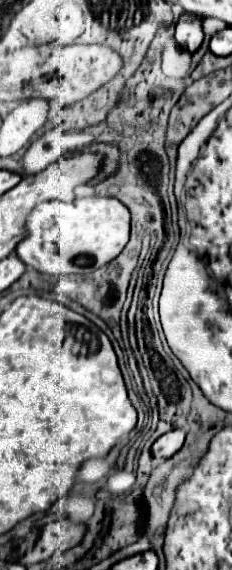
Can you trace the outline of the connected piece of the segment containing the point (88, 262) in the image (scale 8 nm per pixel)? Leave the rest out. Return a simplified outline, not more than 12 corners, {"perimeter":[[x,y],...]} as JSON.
{"perimeter":[[111,196],[43,202],[17,256],[37,272],[89,274],[129,240]]}

